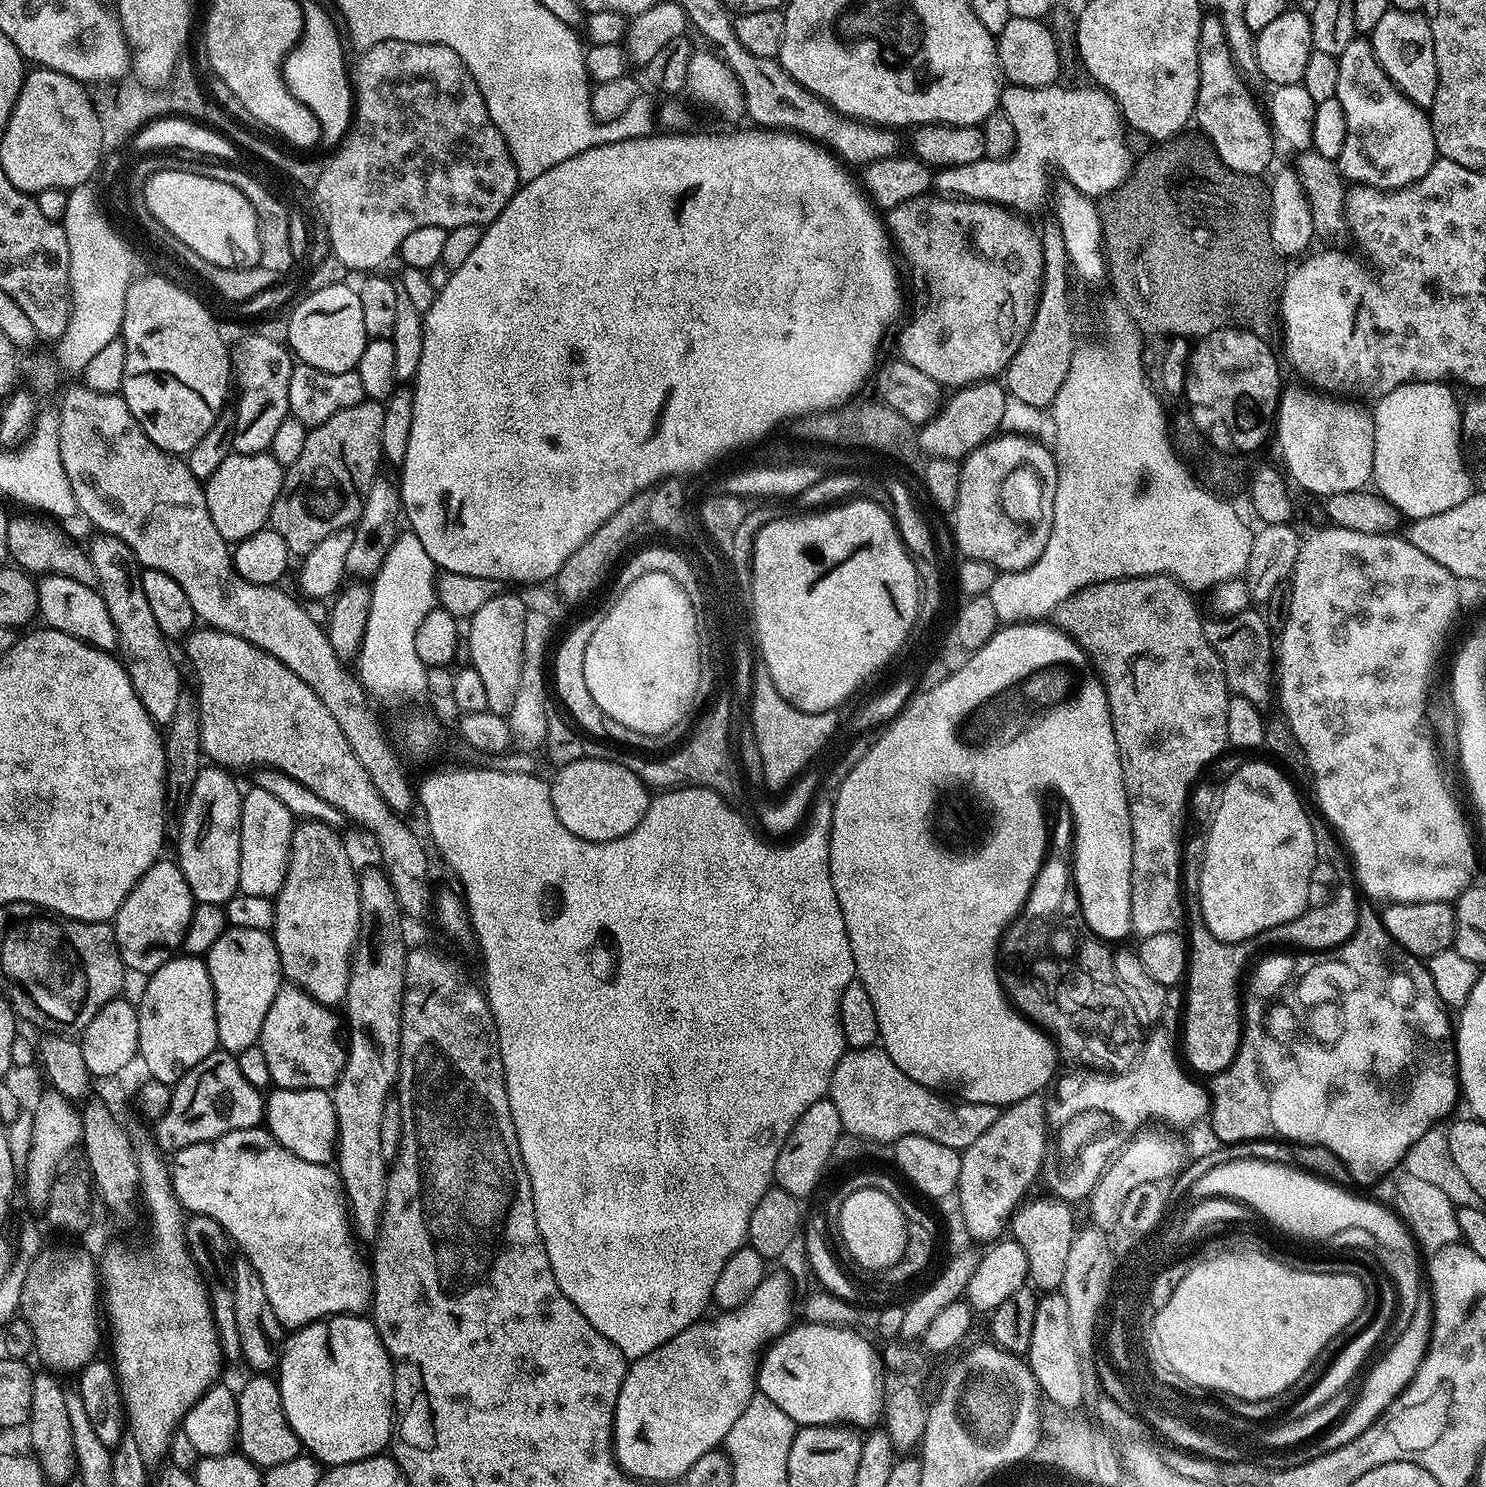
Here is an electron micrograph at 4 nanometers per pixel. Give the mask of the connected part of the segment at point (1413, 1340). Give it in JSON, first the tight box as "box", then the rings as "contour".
{"box":[1285,1298,1432,1468],"contour":[[[1418,1298],[1417,1309],[1410,1319],[1406,1330],[1398,1336],[1397,1340],[1387,1345],[1385,1352],[1381,1354],[1380,1361],[1368,1372],[1364,1385],[1360,1388],[1360,1397],[1351,1401],[1350,1407],[1340,1417],[1335,1426],[1332,1437],[1321,1435],[1315,1442],[1304,1442],[1300,1448],[1288,1452],[1285,1456],[1287,1467],[1293,1468],[1302,1462],[1314,1462],[1322,1454],[1330,1454],[1330,1450],[1338,1450],[1338,1446],[1346,1446],[1346,1442],[1354,1442],[1366,1426],[1370,1426],[1384,1413],[1392,1403],[1406,1390],[1408,1383],[1414,1378],[1418,1366],[1422,1366],[1424,1355],[1428,1352],[1428,1346],[1432,1342],[1432,1298],[1421,1300]]]}

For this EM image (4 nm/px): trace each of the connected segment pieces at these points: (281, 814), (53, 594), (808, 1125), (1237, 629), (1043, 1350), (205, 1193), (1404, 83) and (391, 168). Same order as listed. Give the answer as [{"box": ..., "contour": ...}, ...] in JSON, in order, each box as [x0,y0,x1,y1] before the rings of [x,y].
[{"box":[240,786,294,898],"contour":[[[252,786],[243,793],[240,802],[240,891],[255,896],[274,898],[282,890],[288,859],[292,849],[294,817],[270,790]]]},{"box":[36,575,120,652],"contour":[[[41,575],[36,589],[40,607],[38,616],[47,627],[62,630],[62,634],[70,634],[83,644],[89,644],[103,652],[117,651],[120,638],[116,633],[114,618],[110,618],[110,610],[106,610],[103,595],[96,588],[82,586],[82,582],[74,582],[74,578]]]},{"box":[774,1098,841,1198],"contour":[[[831,1098],[814,1102],[814,1106],[810,1106],[810,1110],[802,1114],[802,1118],[798,1118],[798,1122],[790,1130],[778,1154],[774,1180],[779,1188],[797,1198],[810,1195],[815,1190],[816,1183],[819,1182],[820,1175],[824,1172],[824,1167],[833,1159],[834,1144],[841,1133],[838,1110]]]},{"box":[1204,610,1274,706],"contour":[[[1255,610],[1233,616],[1220,614],[1216,618],[1204,620],[1204,633],[1222,662],[1229,693],[1264,706],[1274,696],[1274,633],[1268,621]]]},{"box":[1026,1290,1086,1410],"contour":[[[1048,1290],[1036,1301],[1034,1310],[1034,1330],[1030,1334],[1030,1346],[1026,1353],[1026,1363],[1034,1374],[1037,1389],[1042,1396],[1050,1398],[1065,1410],[1079,1409],[1084,1400],[1086,1374],[1082,1369],[1082,1356],[1077,1351],[1070,1330],[1070,1311],[1067,1300],[1060,1290]]]},{"box":[170,1126,372,1329],"contour":[[[257,1126],[246,1130],[234,1130],[230,1134],[222,1134],[213,1140],[203,1140],[185,1148],[175,1149],[170,1156],[170,1177],[172,1179],[172,1192],[180,1203],[181,1209],[188,1214],[214,1218],[214,1222],[218,1222],[224,1227],[228,1237],[231,1237],[233,1243],[238,1247],[239,1253],[247,1257],[250,1264],[254,1266],[254,1270],[258,1270],[258,1278],[262,1278],[262,1286],[266,1286],[266,1298],[270,1301],[270,1307],[274,1309],[278,1322],[283,1324],[285,1329],[304,1328],[307,1324],[312,1324],[316,1320],[322,1320],[329,1316],[360,1314],[371,1305],[372,1274],[365,1257],[363,1260],[359,1250],[356,1249],[357,1241],[354,1239],[354,1229],[350,1223],[350,1213],[344,1198],[344,1187],[340,1184],[335,1167],[306,1162],[302,1158],[290,1154],[290,1150],[286,1150],[280,1145],[267,1127]]]},{"box":[1370,7,1440,109],"contour":[[[1389,7],[1388,12],[1383,16],[1378,26],[1370,34],[1372,49],[1386,74],[1396,85],[1398,90],[1410,102],[1414,102],[1419,108],[1431,109],[1434,98],[1438,94],[1440,86],[1440,74],[1438,72],[1438,62],[1434,56],[1434,38],[1430,34],[1428,17],[1420,12],[1403,12],[1394,7]]]},{"box":[314,40,522,274],"contour":[[[387,40],[378,42],[378,46],[370,46],[359,53],[360,61],[354,64],[354,115],[352,126],[344,139],[340,141],[338,147],[331,153],[332,156],[323,165],[321,178],[314,191],[316,197],[316,208],[320,211],[320,216],[324,219],[324,224],[328,227],[328,240],[332,243],[330,252],[336,255],[348,268],[349,273],[368,274],[373,270],[380,270],[388,259],[395,257],[400,251],[402,238],[406,234],[418,230],[422,226],[442,226],[443,228],[457,228],[458,226],[470,226],[479,224],[487,226],[494,223],[498,214],[506,210],[510,198],[516,193],[522,181],[520,171],[516,168],[516,160],[512,152],[508,149],[508,143],[504,136],[494,126],[490,114],[486,110],[484,95],[480,92],[479,86],[474,82],[470,70],[450,50],[441,44],[419,44],[418,42],[398,42],[397,40]]]}]

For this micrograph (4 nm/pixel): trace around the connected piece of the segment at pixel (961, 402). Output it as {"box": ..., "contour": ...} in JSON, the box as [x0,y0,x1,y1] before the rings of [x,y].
{"box":[919,378,1009,462],"contour":[[[992,378],[955,389],[941,403],[936,416],[919,425],[921,453],[929,457],[941,456],[957,462],[963,461],[977,446],[1001,431],[1002,414],[1006,414],[1006,402],[1009,398],[1005,385]]]}

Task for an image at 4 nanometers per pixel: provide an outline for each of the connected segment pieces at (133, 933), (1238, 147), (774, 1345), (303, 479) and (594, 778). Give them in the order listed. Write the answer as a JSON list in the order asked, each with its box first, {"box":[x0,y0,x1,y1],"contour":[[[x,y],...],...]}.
[{"box":[114,858,193,974],"contour":[[[161,858],[152,864],[130,890],[114,917],[116,945],[125,969],[151,974],[158,970],[158,966],[171,960],[184,943],[193,907],[192,891],[179,863],[175,859]]]},{"box":[1194,14,1274,176],"contour":[[[1215,14],[1205,15],[1200,21],[1198,70],[1200,81],[1194,120],[1200,123],[1199,131],[1212,143],[1218,158],[1222,158],[1230,170],[1247,176],[1264,174],[1272,164],[1274,131],[1231,60],[1230,48],[1224,35],[1221,35],[1220,20]]]},{"box":[758,1324,885,1429],"contour":[[[798,1324],[763,1349],[758,1360],[759,1395],[770,1398],[774,1406],[790,1414],[797,1426],[845,1422],[871,1429],[884,1411],[885,1361],[849,1327]]]},{"box":[270,398,384,554],"contour":[[[365,398],[356,406],[338,410],[338,414],[326,418],[316,428],[309,428],[306,447],[298,457],[298,462],[287,465],[282,482],[282,490],[272,507],[270,527],[286,542],[289,553],[303,554],[314,550],[322,538],[334,534],[334,530],[352,528],[362,514],[364,500],[368,497],[370,486],[378,478],[376,467],[381,467],[380,443],[382,442],[382,414],[384,404],[378,400]]]},{"box":[550,758,650,842],"contour":[[[585,758],[559,765],[555,772],[550,780],[554,814],[570,834],[590,842],[606,842],[630,834],[642,822],[650,803],[650,789],[619,759]]]}]

